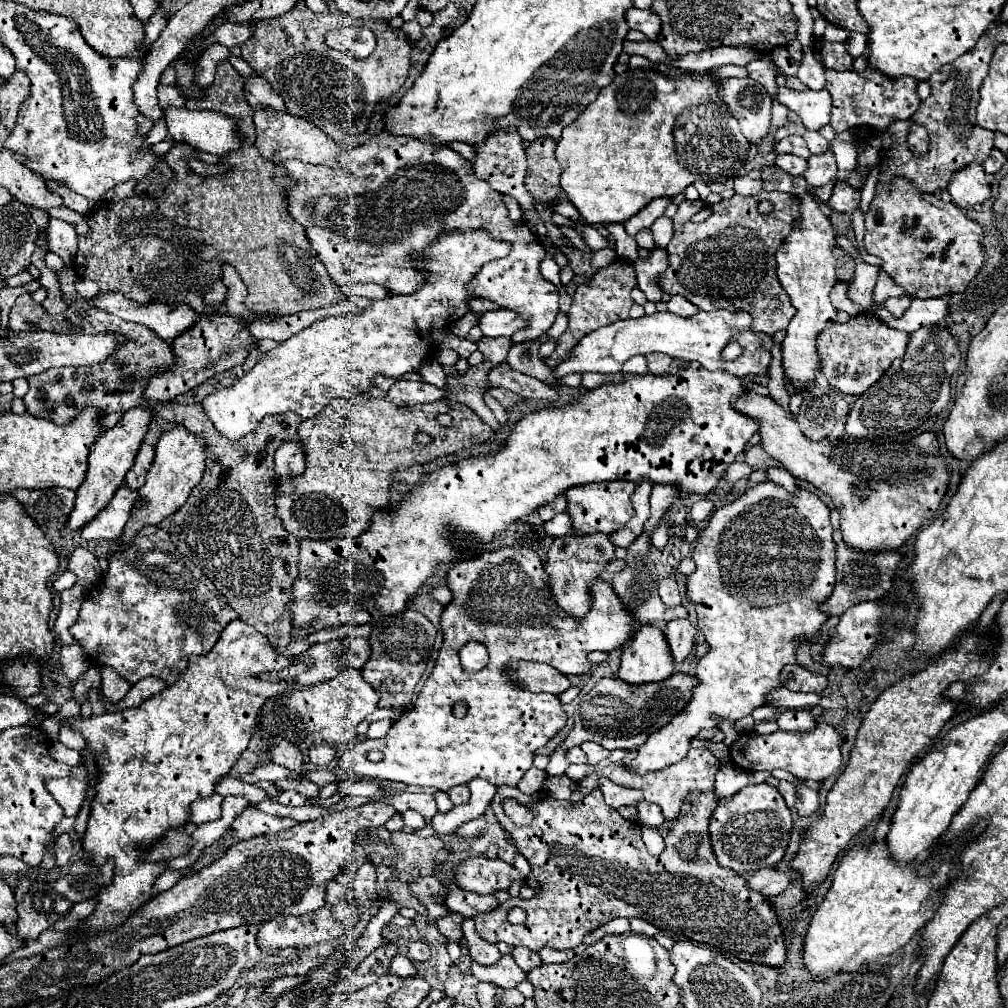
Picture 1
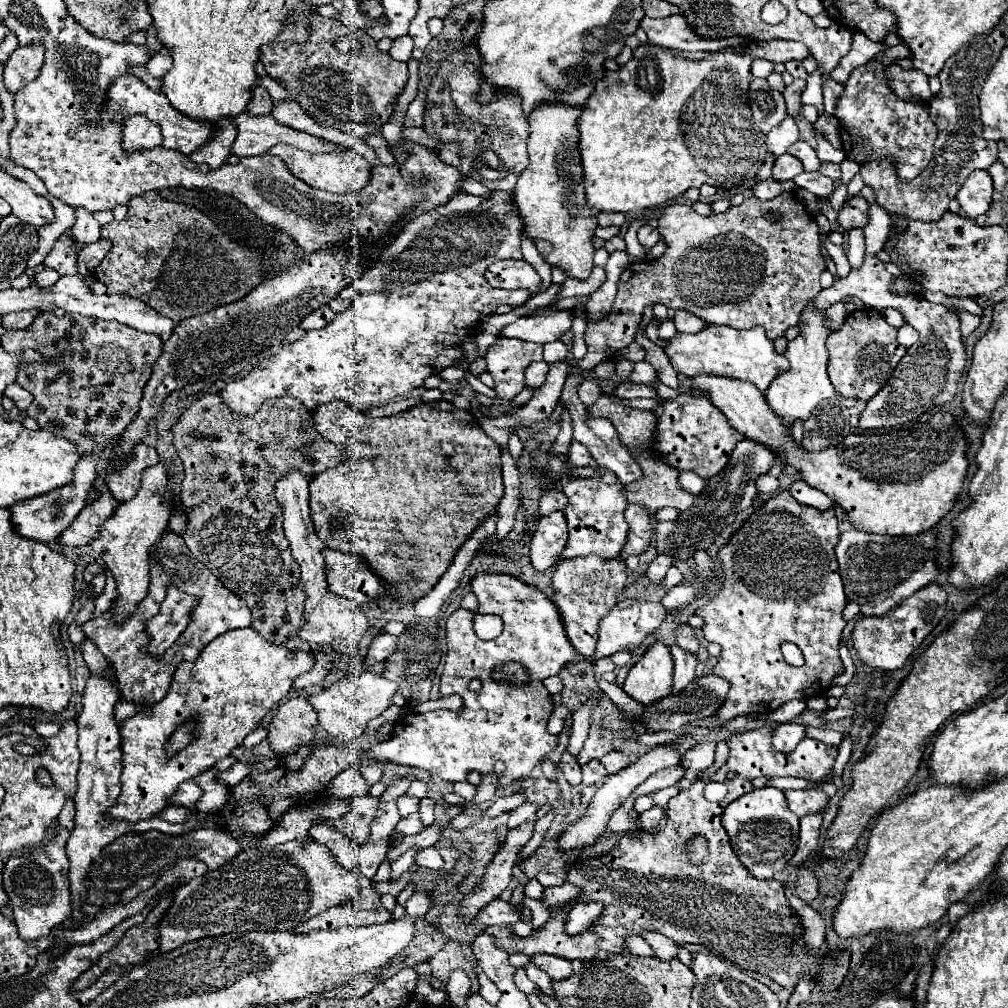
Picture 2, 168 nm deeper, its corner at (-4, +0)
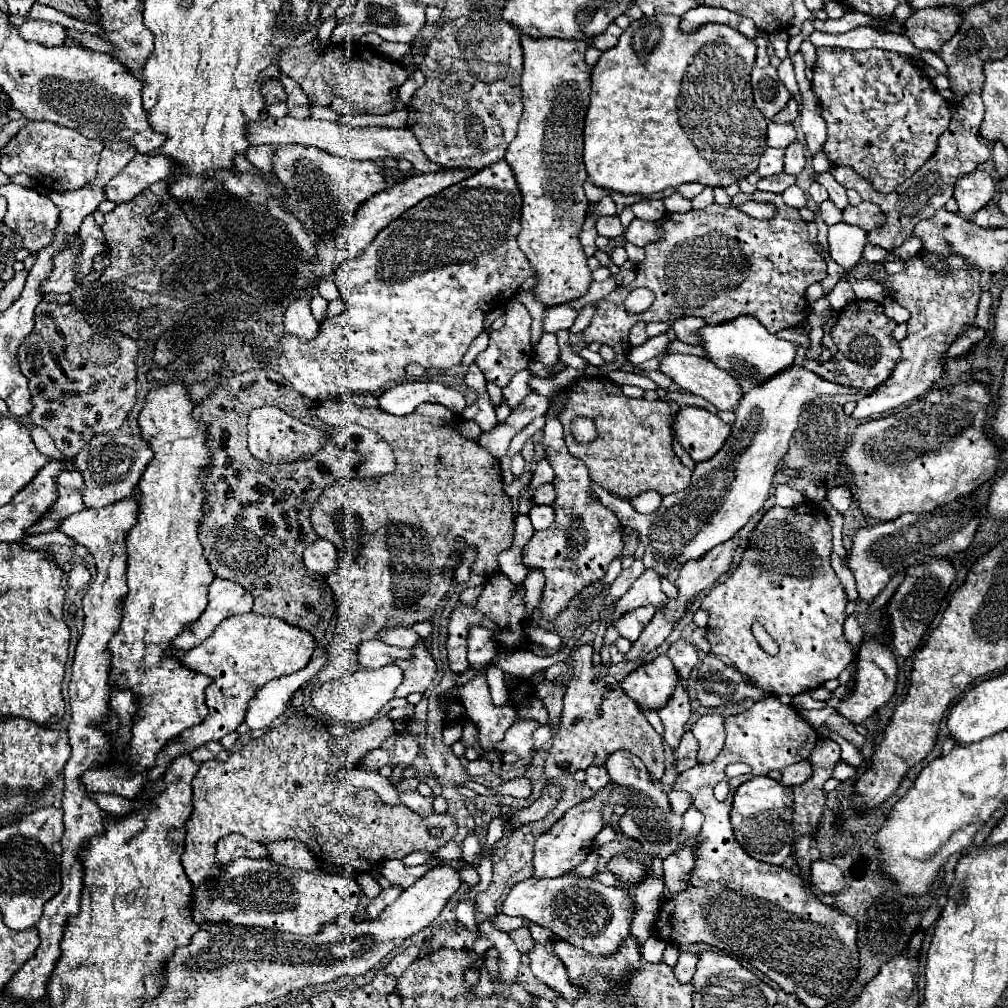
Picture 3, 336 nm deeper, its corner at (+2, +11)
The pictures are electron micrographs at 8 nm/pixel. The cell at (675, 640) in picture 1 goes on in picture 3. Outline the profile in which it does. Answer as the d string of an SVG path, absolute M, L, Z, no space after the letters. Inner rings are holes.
M678 679L678 685L676 685L676 691L672 693L672 699L668 699L668 703L658 711L658 715L660 715L662 725L664 725L664 739L674 749L678 745L680 737L684 735L684 727L692 715L690 697L682 685L682 679Z

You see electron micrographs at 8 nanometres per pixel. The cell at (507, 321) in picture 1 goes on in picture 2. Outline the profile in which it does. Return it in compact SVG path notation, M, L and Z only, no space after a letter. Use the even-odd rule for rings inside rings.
M560 310L554 314L538 314L538 316L522 316L516 322L508 324L502 330L506 338L528 340L536 344L556 342L572 328L572 314L568 310Z

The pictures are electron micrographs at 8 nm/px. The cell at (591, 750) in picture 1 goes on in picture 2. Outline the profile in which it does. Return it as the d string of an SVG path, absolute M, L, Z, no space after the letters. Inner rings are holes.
M614 752L614 754L606 754L600 758L600 762L606 766L608 774L616 774L618 770L630 766L630 758L624 752Z

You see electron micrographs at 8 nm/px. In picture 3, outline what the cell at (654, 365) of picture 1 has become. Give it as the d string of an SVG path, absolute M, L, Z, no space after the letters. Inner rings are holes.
M660 370L649 372L644 371L643 375L646 377L650 377L650 379L652 379L652 381L654 381L654 383L656 383L658 387L664 387L664 389L666 389L666 387L670 387L673 382L671 378L668 377L668 375L664 375L664 373L662 373Z

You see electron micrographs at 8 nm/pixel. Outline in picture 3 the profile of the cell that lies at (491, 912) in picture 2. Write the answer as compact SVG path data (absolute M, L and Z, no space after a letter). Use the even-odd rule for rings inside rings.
M562 875L556 879L528 877L512 887L508 899L502 903L502 913L544 925L556 937L586 949L592 955L608 955L618 949L622 939L630 933L634 911L636 905L628 889L606 887L578 875Z

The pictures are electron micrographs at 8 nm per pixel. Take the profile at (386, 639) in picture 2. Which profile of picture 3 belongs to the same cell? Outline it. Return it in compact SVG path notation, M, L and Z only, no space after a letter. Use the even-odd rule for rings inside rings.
M384 627L384 631L378 633L378 639L388 643L388 645L394 645L394 647L414 647L416 641L418 641L418 635L410 629L410 627Z

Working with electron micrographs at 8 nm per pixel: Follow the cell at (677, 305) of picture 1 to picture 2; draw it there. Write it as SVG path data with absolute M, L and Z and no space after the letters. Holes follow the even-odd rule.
M676 310L674 324L676 324L678 332L686 332L686 334L696 334L702 330L702 326L706 326L700 318L694 318L692 314L686 314L684 310Z

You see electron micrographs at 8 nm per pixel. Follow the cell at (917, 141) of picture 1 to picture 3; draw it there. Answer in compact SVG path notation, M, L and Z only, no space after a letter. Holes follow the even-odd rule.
M820 47L818 61L814 65L814 81L812 89L816 97L822 101L822 115L828 125L828 139L824 143L824 151L830 161L836 165L850 165L862 177L870 179L872 185L882 191L894 191L908 175L912 175L924 159L936 151L938 135L948 127L950 113L928 79L928 75L910 65L906 55L884 51L884 49L868 49L868 51L852 51L852 49L832 49Z

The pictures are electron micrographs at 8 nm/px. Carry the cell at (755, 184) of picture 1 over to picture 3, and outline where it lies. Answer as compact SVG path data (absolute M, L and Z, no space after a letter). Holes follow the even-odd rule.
M780 173L780 175L772 175L772 179L760 179L756 183L756 189L760 191L772 191L772 193L782 193L786 187L790 187L796 181L794 175L788 173Z

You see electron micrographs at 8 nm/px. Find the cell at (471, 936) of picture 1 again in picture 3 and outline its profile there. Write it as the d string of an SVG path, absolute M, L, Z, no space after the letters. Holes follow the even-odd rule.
M488 921L480 923L478 931L480 931L480 937L492 941L494 949L498 951L498 981L502 985L510 987L516 981L522 953L518 951L518 947L510 939L510 935L500 931L500 929L496 929L492 923L488 923Z

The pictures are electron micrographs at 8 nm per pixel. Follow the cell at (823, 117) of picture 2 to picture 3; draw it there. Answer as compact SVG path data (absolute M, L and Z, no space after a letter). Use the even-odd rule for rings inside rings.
M796 53L792 57L792 63L794 63L798 87L800 87L800 97L802 97L800 125L806 135L806 145L808 149L822 149L822 143L826 141L826 123L824 123L824 117L820 115L820 101L816 99L812 91L812 83L804 75L806 65L804 65L802 55Z

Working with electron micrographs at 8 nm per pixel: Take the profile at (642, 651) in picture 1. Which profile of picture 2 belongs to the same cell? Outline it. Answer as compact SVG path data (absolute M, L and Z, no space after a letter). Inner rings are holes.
M656 642L628 672L622 690L640 704L652 704L672 694L672 656L670 650Z

